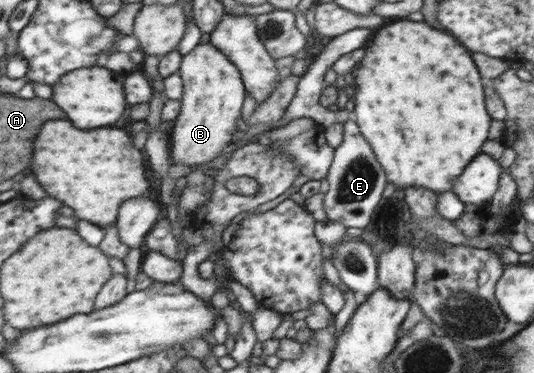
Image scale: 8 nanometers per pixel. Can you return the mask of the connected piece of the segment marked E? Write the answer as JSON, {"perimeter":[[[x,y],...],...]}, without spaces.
{"perimeter":[[[351,97],[344,105],[344,110],[349,113],[349,117],[345,122],[342,122],[343,139],[335,149],[331,167],[325,177],[329,185],[323,195],[322,208],[327,220],[339,222],[346,228],[363,229],[370,221],[375,205],[379,203],[386,184],[386,177],[383,168],[376,162],[370,145],[359,133],[352,114],[353,107],[353,97]]]}

